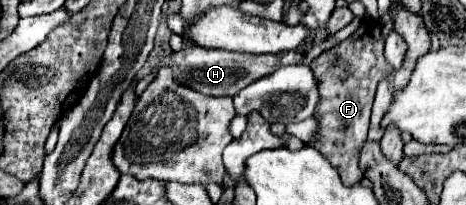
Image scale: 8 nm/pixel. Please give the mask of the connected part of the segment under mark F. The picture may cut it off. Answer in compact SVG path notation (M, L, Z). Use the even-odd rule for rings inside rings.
M361 19L359 29L349 39L341 41L339 45L335 45L335 49L327 53L321 53L309 65L319 87L319 103L313 113L315 121L319 123L319 135L315 135L315 139L311 139L311 143L307 145L315 147L319 153L325 155L325 159L339 171L341 181L347 187L361 183L363 179L363 171L359 167L359 151L367 141L371 105L375 99L377 83L389 79L389 75L393 73L393 67L383 55L383 47L385 37L381 35L381 23ZM333 55L339 57L339 71L327 69L327 65L333 63ZM341 65L345 65L345 71L341 71Z

